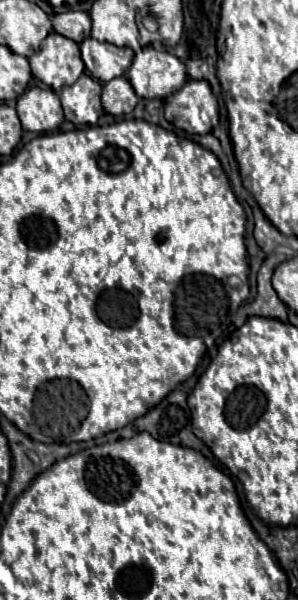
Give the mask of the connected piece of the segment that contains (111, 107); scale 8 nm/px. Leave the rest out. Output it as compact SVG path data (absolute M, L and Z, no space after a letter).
M116 77L102 87L102 107L110 115L128 115L134 111L138 97L126 77Z

